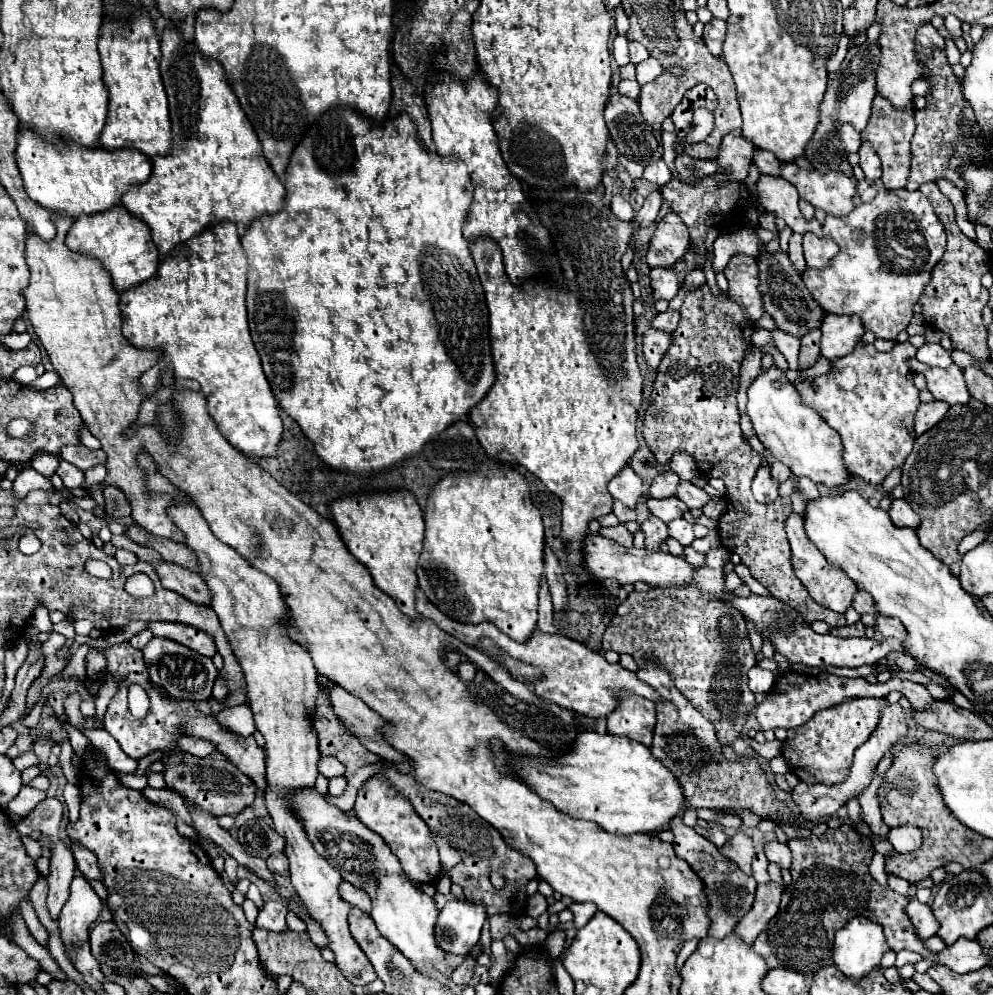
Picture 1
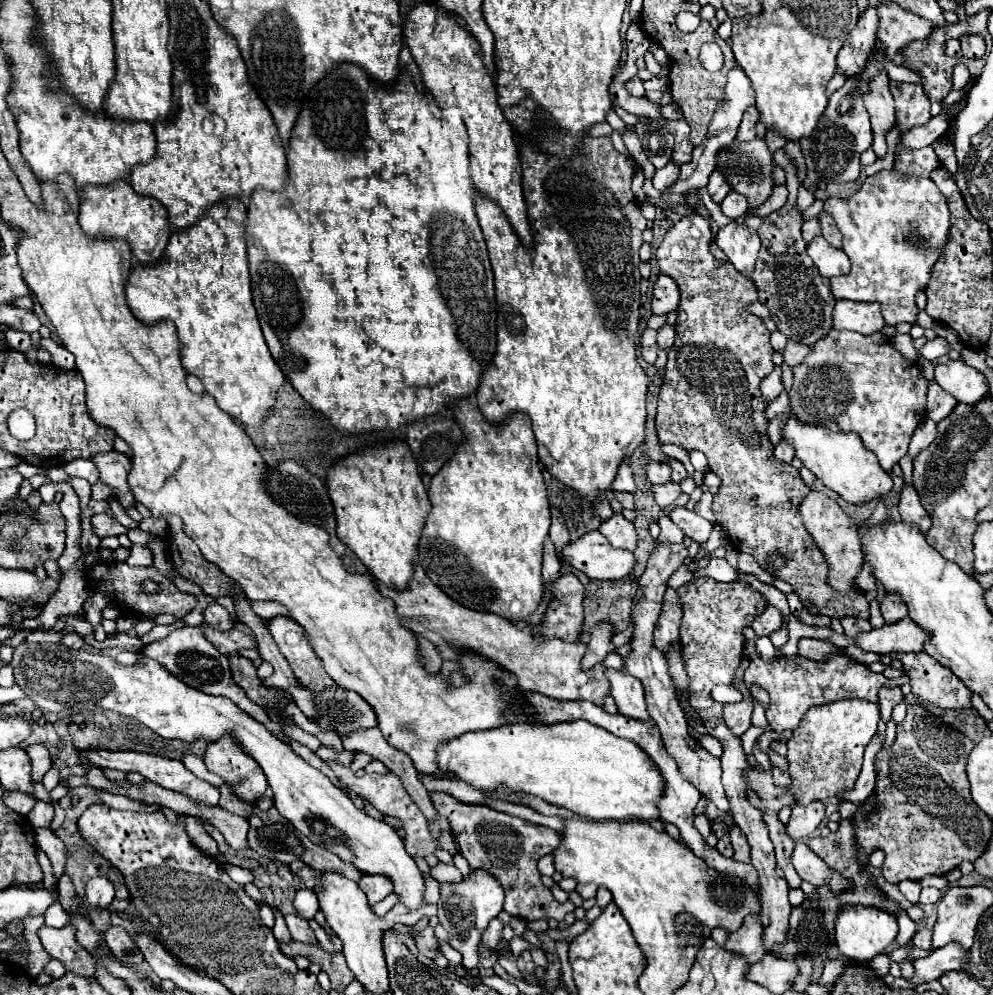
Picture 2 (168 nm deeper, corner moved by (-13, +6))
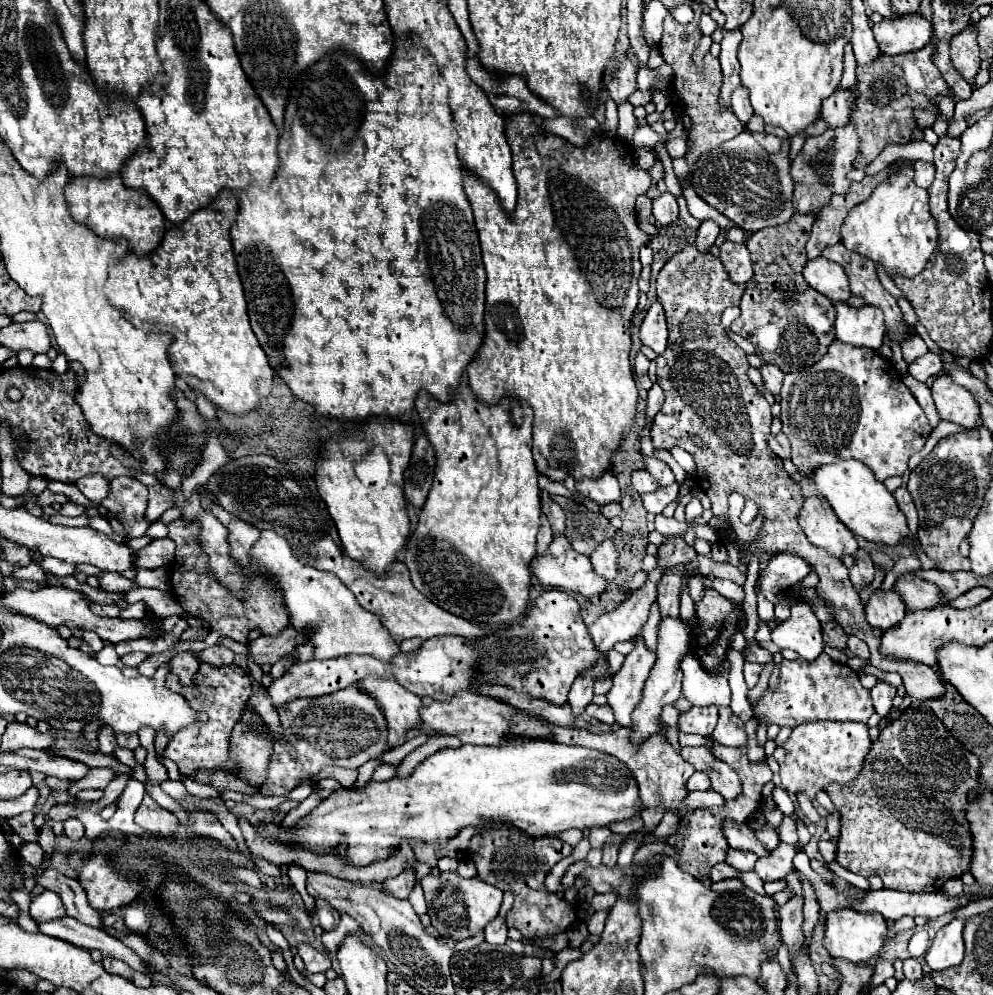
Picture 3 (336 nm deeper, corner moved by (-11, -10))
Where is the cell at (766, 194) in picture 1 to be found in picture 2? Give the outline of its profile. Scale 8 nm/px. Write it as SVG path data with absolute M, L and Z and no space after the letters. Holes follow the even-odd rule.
M821 212L817 218L819 218L819 222L821 222L823 236L825 236L835 248L843 248L843 246L841 246L841 240L843 240L843 238L841 238L841 232L839 232L835 220L833 220L827 212Z

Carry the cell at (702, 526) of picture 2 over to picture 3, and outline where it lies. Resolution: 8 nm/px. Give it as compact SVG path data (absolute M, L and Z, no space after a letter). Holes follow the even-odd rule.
M655 516L655 530L661 532L663 536L683 536L687 532L685 522L677 522L675 518L665 518L665 516Z

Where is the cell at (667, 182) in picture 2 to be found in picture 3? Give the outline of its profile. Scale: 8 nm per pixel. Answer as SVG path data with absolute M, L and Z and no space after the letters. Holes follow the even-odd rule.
M663 192L659 198L655 198L653 200L653 216L655 216L657 224L661 224L661 226L673 224L679 218L677 198L671 192Z

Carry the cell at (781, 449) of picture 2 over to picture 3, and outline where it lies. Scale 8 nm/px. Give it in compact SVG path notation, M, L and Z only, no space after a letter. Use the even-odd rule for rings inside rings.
M781 432L779 436L769 436L769 448L771 448L781 460L791 458L791 444L789 444L789 440L785 438L783 432Z

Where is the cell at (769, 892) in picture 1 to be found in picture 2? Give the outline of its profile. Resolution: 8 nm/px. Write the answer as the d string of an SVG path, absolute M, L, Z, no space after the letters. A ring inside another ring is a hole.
M759 914L747 916L743 926L737 932L733 932L721 948L727 952L735 952L735 954L743 956L749 964L755 964L765 954L761 934L763 934L763 926L759 922Z

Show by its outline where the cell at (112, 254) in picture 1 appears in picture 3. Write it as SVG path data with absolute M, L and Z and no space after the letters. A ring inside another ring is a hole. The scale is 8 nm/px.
M119 176L113 180L71 180L65 188L65 200L75 222L87 226L99 238L125 238L137 256L151 254L163 240L165 218L157 204L141 190L125 188Z

